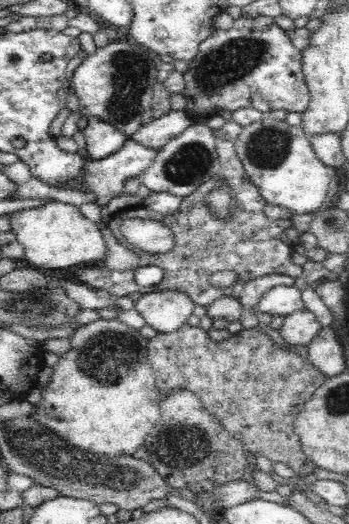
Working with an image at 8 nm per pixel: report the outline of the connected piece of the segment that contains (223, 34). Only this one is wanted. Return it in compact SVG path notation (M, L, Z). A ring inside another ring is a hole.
M240 17L232 24L230 29L214 30L206 39L203 39L199 43L199 48L195 58L191 59L188 64L189 66L184 72L184 81L186 81L184 97L188 99L186 113L212 113L212 115L218 115L218 113L214 113L214 111L237 111L242 110L243 108L252 108L252 110L260 111L265 115L276 110L284 110L287 113L302 114L308 108L310 102L310 90L306 88L306 79L304 79L304 73L301 69L301 52L292 44L290 37L286 34L286 30L280 28L276 22L274 22L274 17Z

